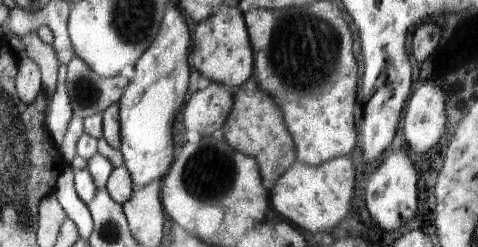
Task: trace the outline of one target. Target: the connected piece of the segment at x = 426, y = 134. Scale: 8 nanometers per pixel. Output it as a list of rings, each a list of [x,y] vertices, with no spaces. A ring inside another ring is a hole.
[[[424,82],[408,100],[402,120],[402,132],[410,144],[410,150],[414,154],[426,154],[432,150],[444,134],[444,124],[444,92],[438,86]]]

